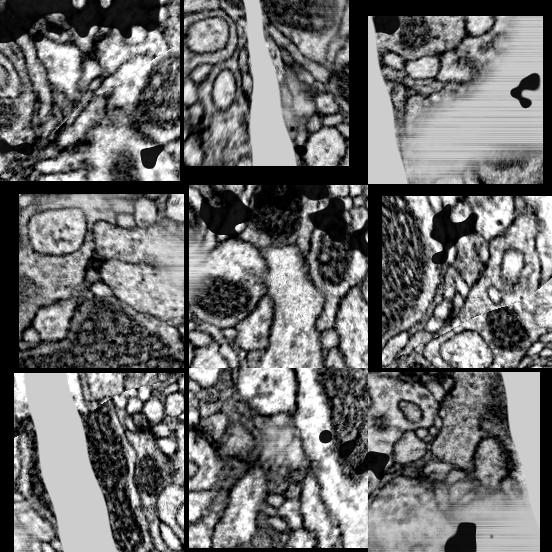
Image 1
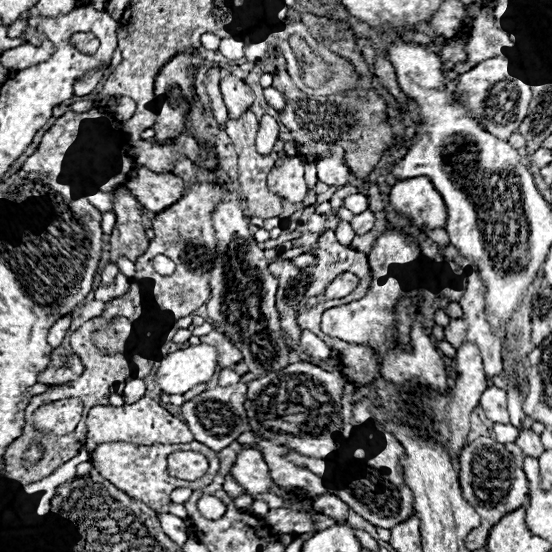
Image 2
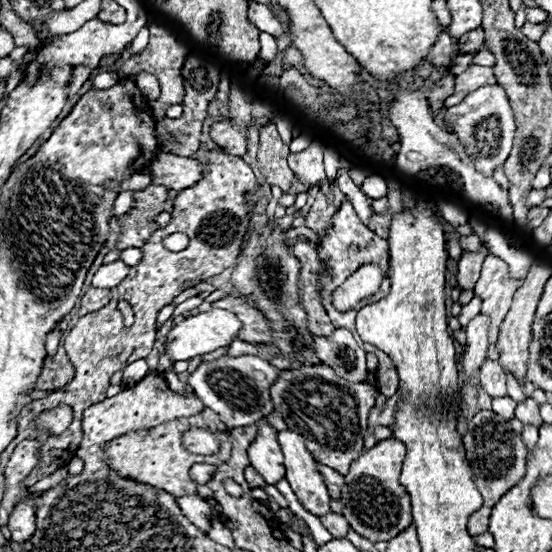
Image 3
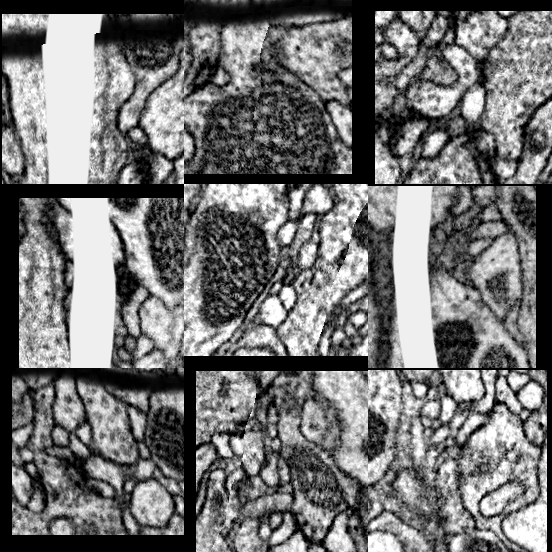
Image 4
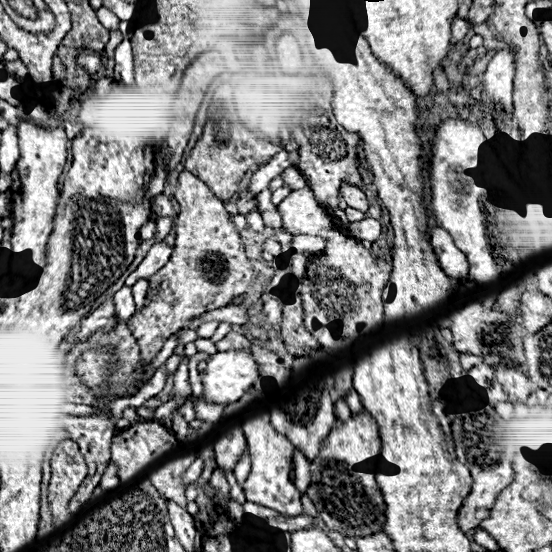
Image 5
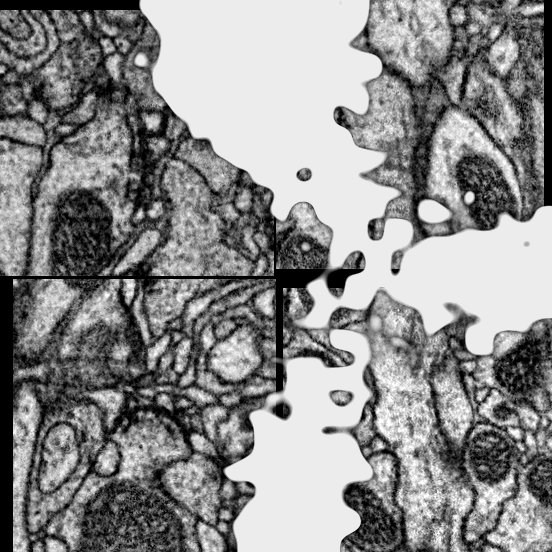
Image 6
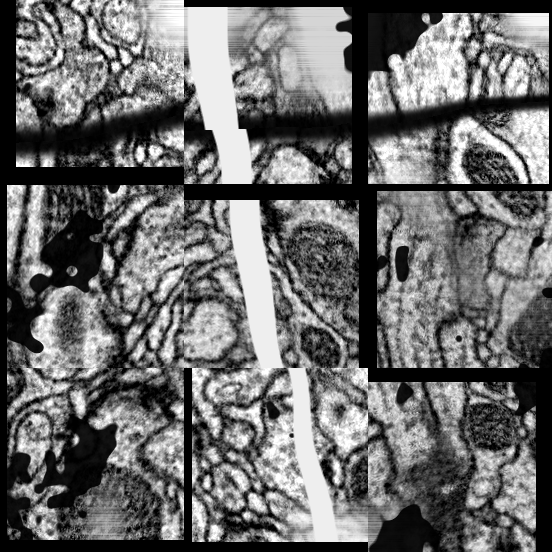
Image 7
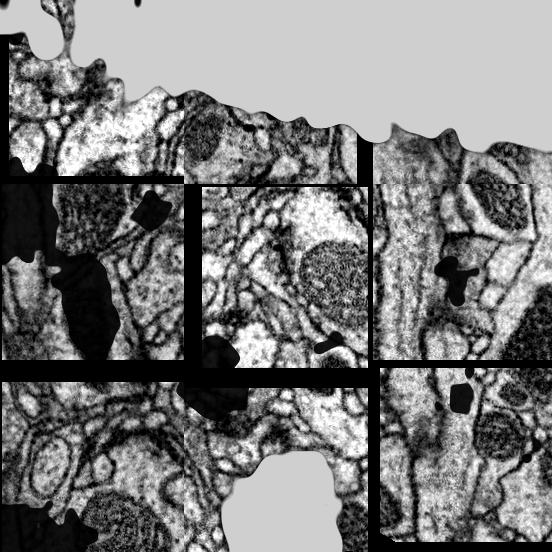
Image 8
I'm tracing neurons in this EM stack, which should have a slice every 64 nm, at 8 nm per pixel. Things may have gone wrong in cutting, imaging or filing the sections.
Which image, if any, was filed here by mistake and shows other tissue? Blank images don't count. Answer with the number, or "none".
none

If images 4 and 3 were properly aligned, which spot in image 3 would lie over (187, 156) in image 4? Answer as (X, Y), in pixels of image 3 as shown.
(26, 542)

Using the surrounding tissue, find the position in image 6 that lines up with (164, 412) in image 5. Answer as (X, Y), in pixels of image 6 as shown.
(166, 396)

